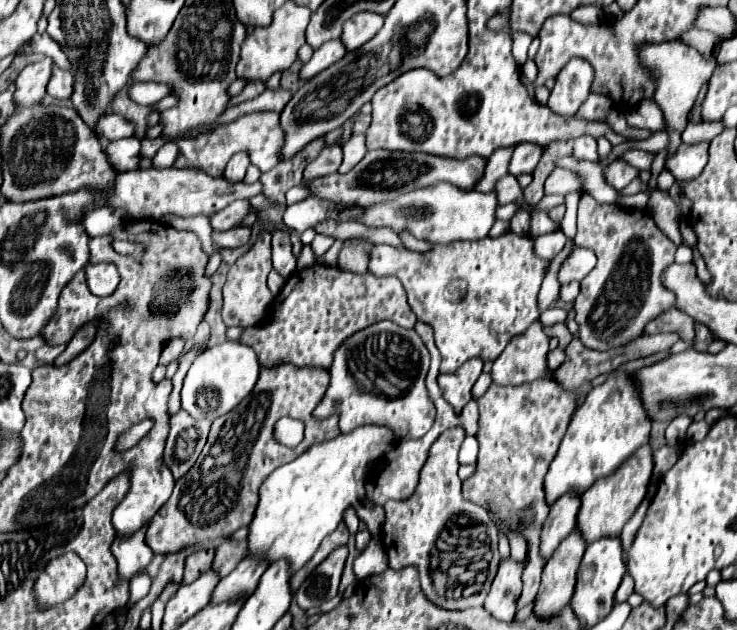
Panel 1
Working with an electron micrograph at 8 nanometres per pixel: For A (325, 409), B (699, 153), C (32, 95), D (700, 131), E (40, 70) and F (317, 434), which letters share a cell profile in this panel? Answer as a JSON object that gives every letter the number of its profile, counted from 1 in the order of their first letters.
{"A":1,"B":2,"C":3,"D":4,"E":3,"F":5}

